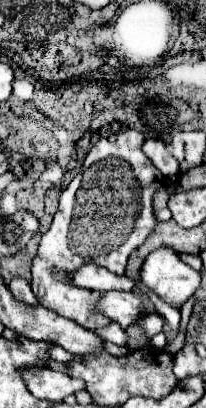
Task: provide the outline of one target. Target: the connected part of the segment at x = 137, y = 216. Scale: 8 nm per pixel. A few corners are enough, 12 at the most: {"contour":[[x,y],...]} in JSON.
{"contour":[[144,134],[100,138],[32,262],[38,302],[110,324],[82,264],[124,274],[166,178]]}

